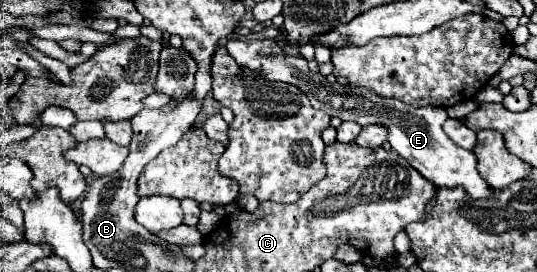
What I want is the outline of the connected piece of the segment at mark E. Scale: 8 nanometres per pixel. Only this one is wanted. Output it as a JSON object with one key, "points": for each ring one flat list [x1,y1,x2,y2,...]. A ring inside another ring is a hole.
{"points":[[334,83,334,99,330,99,330,115,338,115,342,121,354,121,362,127,374,125,374,123,386,127,388,129,388,143,392,145,392,149,396,153,400,153,416,171,420,171,436,187,458,187,458,185,462,185,470,199,492,197,492,187,488,187,484,183,484,179,480,177,480,173,476,171,476,155,472,155,472,151,460,149,456,143,452,143,448,139,448,135,444,135,442,123,448,119,446,109,442,109,442,107,410,107,410,105,398,101,398,99,386,99,372,89,362,89,362,87,350,87,348,89,348,87,340,87,340,85,336,87,336,83]]}

